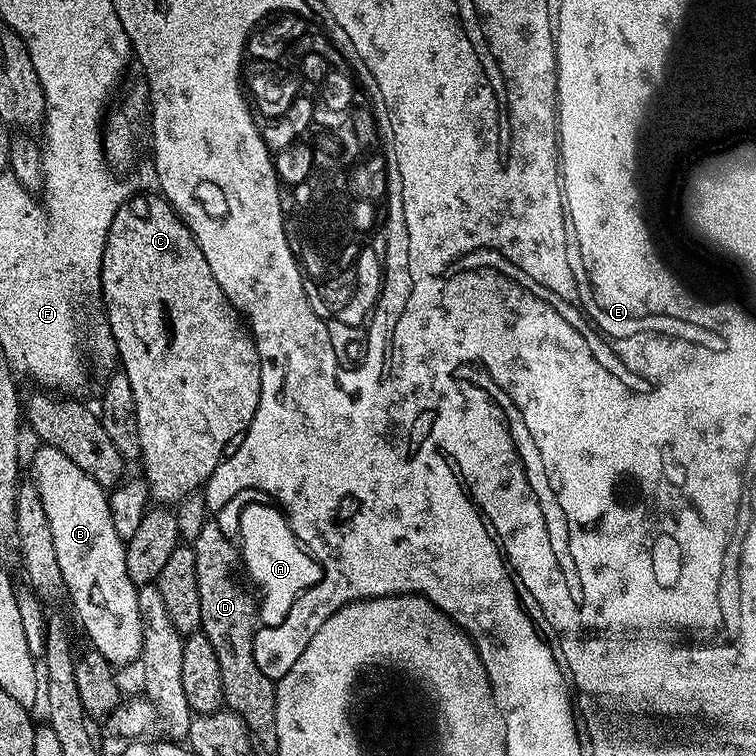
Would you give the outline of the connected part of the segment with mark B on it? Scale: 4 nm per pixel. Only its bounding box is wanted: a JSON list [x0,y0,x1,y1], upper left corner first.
[30,446,142,666]

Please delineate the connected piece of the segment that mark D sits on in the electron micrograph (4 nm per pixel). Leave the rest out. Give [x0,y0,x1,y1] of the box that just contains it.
[194,522,276,726]

